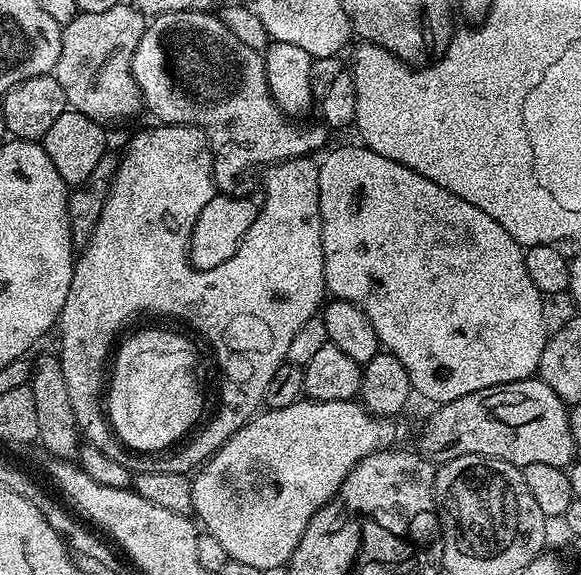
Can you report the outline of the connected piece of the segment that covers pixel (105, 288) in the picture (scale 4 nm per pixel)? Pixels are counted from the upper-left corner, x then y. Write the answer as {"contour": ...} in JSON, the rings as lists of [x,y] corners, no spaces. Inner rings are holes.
{"contour":[[[158,123],[156,127],[139,133],[130,142],[125,157],[120,157],[109,197],[99,218],[99,226],[95,226],[95,234],[89,245],[80,249],[76,257],[71,290],[67,290],[69,301],[63,306],[59,321],[59,359],[63,378],[67,378],[67,394],[71,394],[77,427],[88,443],[103,450],[107,458],[115,458],[115,462],[127,466],[133,474],[189,474],[204,464],[214,452],[219,451],[244,424],[258,415],[267,394],[267,382],[271,382],[275,370],[286,363],[285,355],[287,346],[291,346],[291,338],[295,338],[299,326],[314,319],[322,311],[327,289],[321,241],[319,167],[313,162],[272,165],[264,173],[265,205],[264,202],[260,205],[254,225],[247,230],[237,256],[213,269],[199,270],[190,264],[189,241],[200,211],[215,195],[215,156],[206,133],[200,128],[188,124],[163,123]],[[140,312],[162,312],[165,316],[186,320],[199,335],[209,339],[209,344],[221,363],[221,372],[225,375],[221,380],[221,401],[217,404],[214,416],[212,413],[203,426],[195,426],[195,430],[183,434],[175,442],[153,444],[149,448],[127,446],[127,442],[120,438],[113,414],[112,388],[118,385],[115,366],[120,361],[120,355],[115,350],[118,343],[117,331],[121,324],[127,323]]]}

